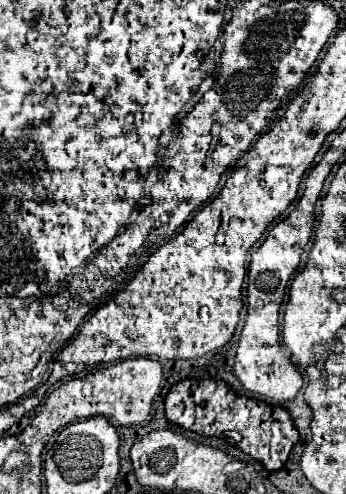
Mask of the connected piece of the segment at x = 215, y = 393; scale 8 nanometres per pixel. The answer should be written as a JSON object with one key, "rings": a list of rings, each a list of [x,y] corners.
{"rings":[[[184,379],[172,385],[166,395],[166,417],[170,423],[200,435],[224,437],[224,431],[238,431],[242,435],[244,453],[258,459],[268,471],[278,471],[298,441],[294,419],[284,407],[272,407],[264,401],[236,395],[220,379]]]}

